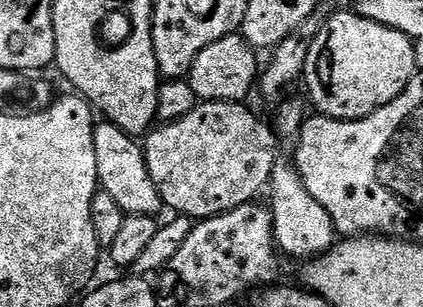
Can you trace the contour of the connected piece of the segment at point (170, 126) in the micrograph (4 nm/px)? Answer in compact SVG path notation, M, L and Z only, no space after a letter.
M201 102L191 112L187 112L187 116L183 116L183 120L158 125L144 135L143 149L145 151L145 159L147 160L147 172L151 172L151 180L155 180L155 188L159 188L161 201L168 209L170 206L171 209L177 210L173 212L190 220L204 220L213 218L216 214L225 214L228 210L234 210L240 206L250 205L256 199L253 197L260 190L262 193L268 187L273 177L273 167L278 165L279 162L279 158L277 158L277 142L279 143L279 138L270 123L268 126L263 119L256 118L247 107L248 105L239 102Z

